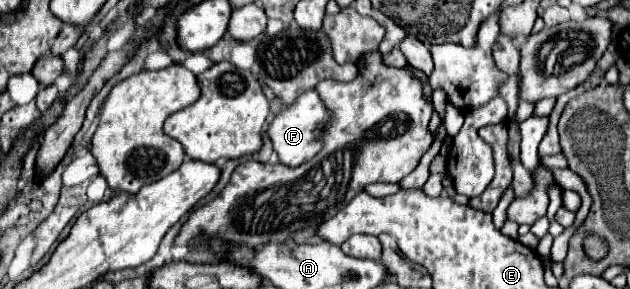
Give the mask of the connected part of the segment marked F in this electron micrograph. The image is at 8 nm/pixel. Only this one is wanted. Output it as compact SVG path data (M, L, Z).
M308 90L302 94L302 98L298 98L292 106L286 106L286 110L278 116L272 118L272 122L268 124L268 138L272 142L274 152L278 154L280 162L286 166L298 166L300 162L306 162L308 158L312 158L322 144L318 142L318 136L322 132L324 120L328 118L328 110L322 104L322 100L318 98L316 90Z

